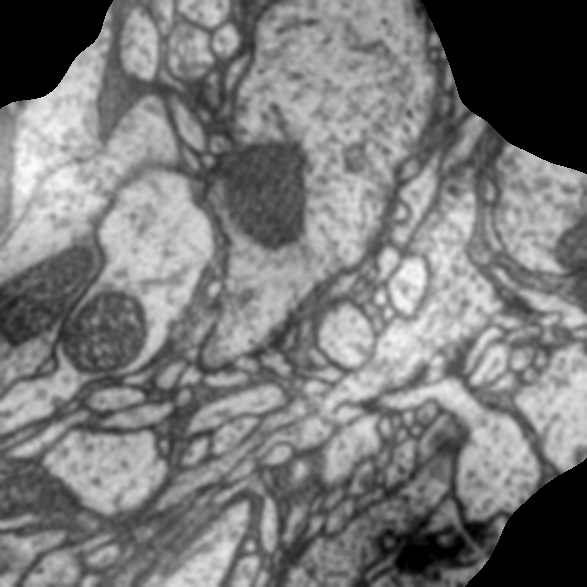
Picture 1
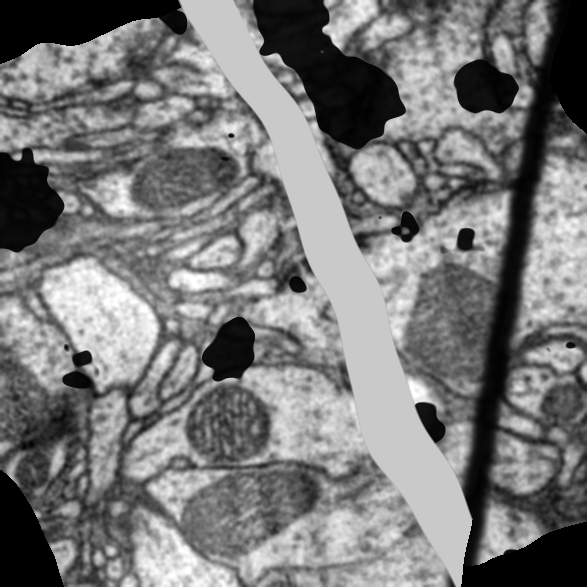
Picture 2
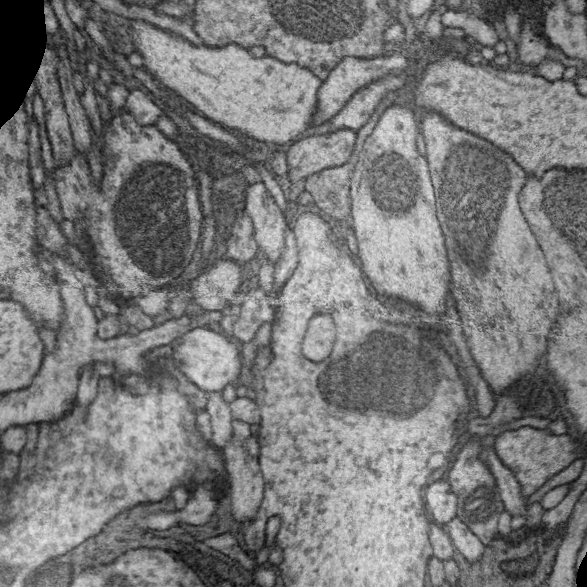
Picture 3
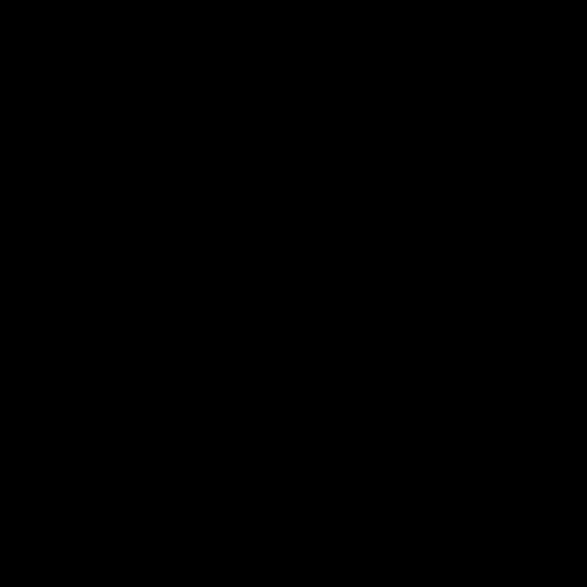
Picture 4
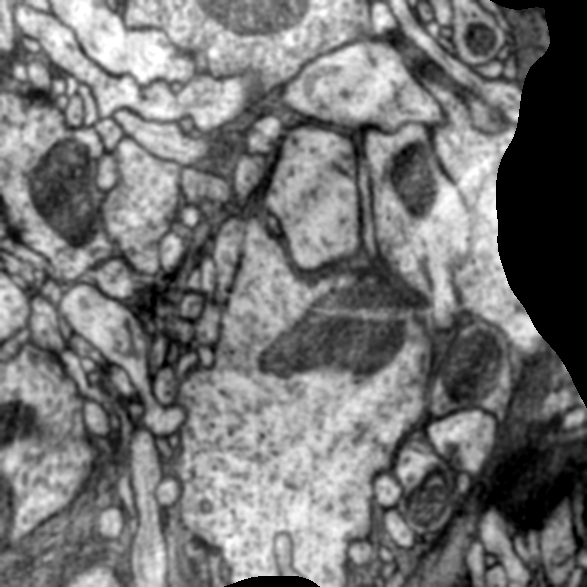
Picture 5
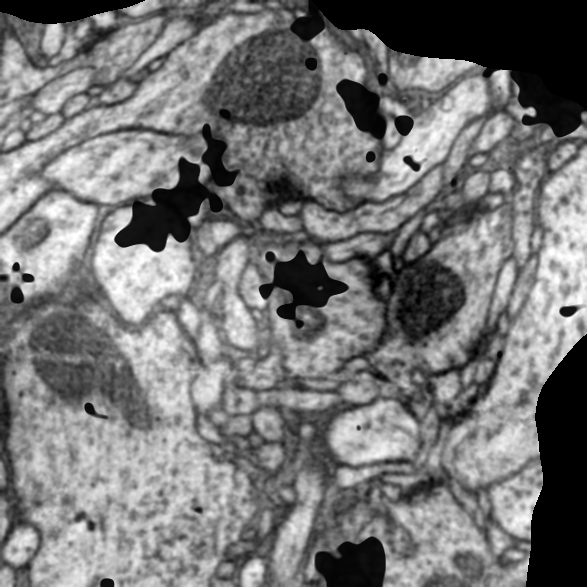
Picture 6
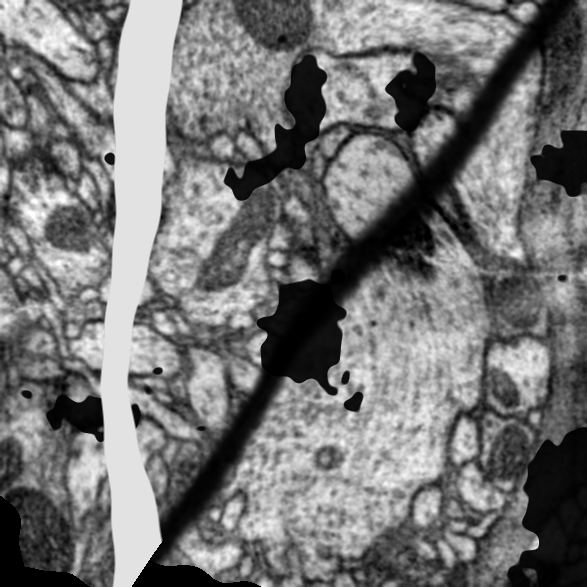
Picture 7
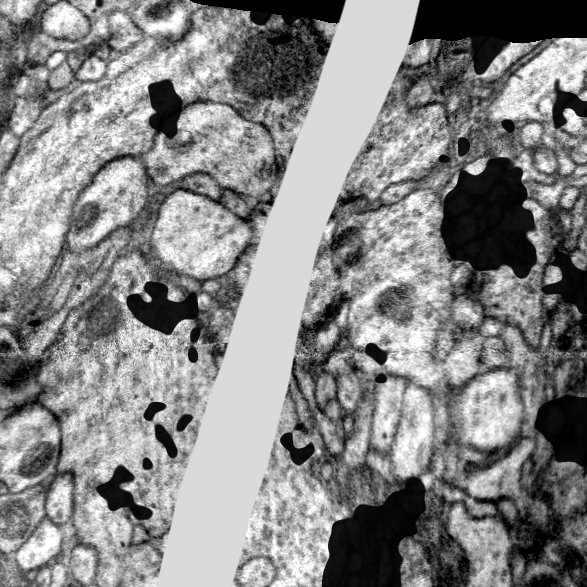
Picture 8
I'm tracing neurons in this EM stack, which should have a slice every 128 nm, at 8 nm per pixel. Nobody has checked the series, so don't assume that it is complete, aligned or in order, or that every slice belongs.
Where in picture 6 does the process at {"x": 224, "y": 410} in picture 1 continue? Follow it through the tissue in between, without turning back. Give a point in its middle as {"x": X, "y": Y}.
{"x": 360, "y": 391}

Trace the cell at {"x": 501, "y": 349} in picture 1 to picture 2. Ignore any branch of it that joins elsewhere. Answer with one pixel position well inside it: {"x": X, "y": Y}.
{"x": 389, "y": 25}

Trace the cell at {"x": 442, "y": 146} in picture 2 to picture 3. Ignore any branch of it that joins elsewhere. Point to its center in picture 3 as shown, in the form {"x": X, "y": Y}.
{"x": 221, "y": 423}

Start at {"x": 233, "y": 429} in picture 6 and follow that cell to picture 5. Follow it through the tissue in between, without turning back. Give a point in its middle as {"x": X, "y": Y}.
{"x": 183, "y": 330}

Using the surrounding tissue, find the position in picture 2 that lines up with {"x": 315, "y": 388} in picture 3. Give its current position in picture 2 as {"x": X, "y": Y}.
{"x": 442, "y": 264}

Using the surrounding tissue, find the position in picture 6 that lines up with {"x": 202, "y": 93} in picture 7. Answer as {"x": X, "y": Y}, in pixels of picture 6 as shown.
{"x": 332, "y": 191}

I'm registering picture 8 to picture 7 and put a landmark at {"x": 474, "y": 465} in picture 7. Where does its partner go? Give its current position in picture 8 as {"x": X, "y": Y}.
{"x": 47, "y": 532}

